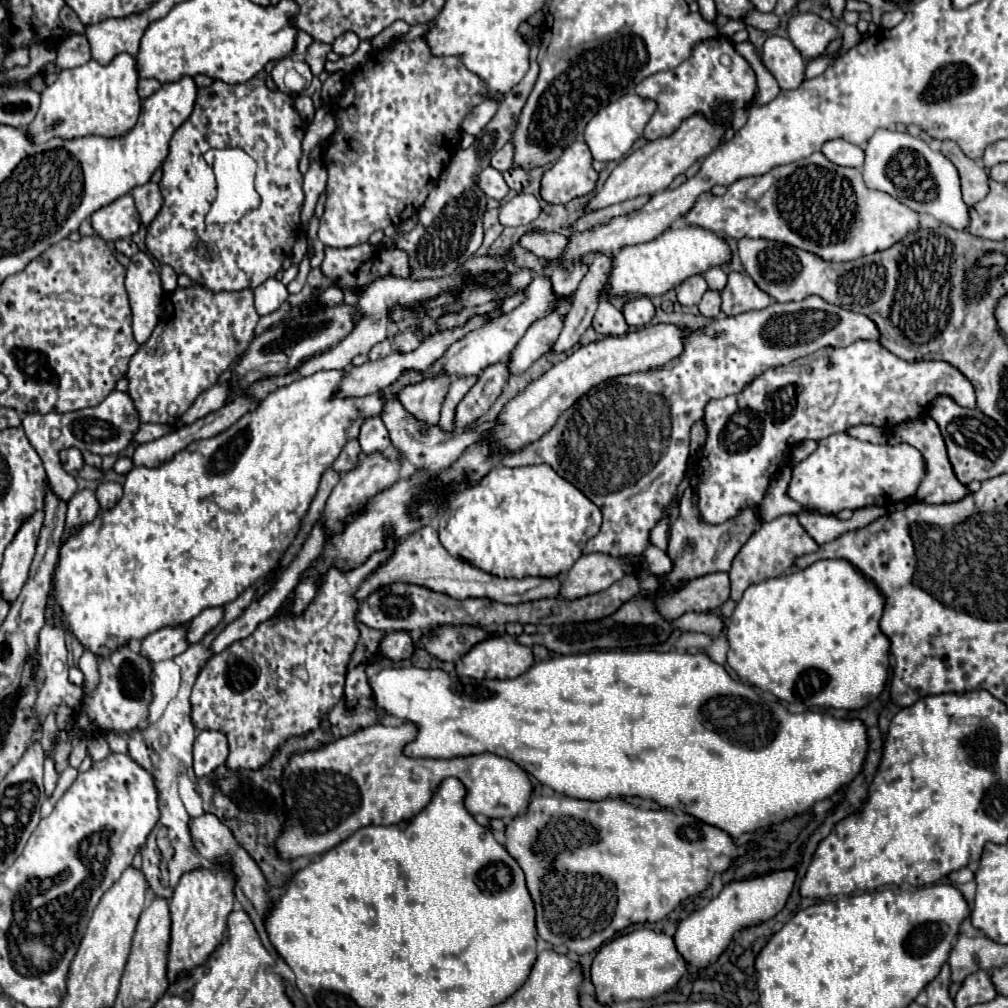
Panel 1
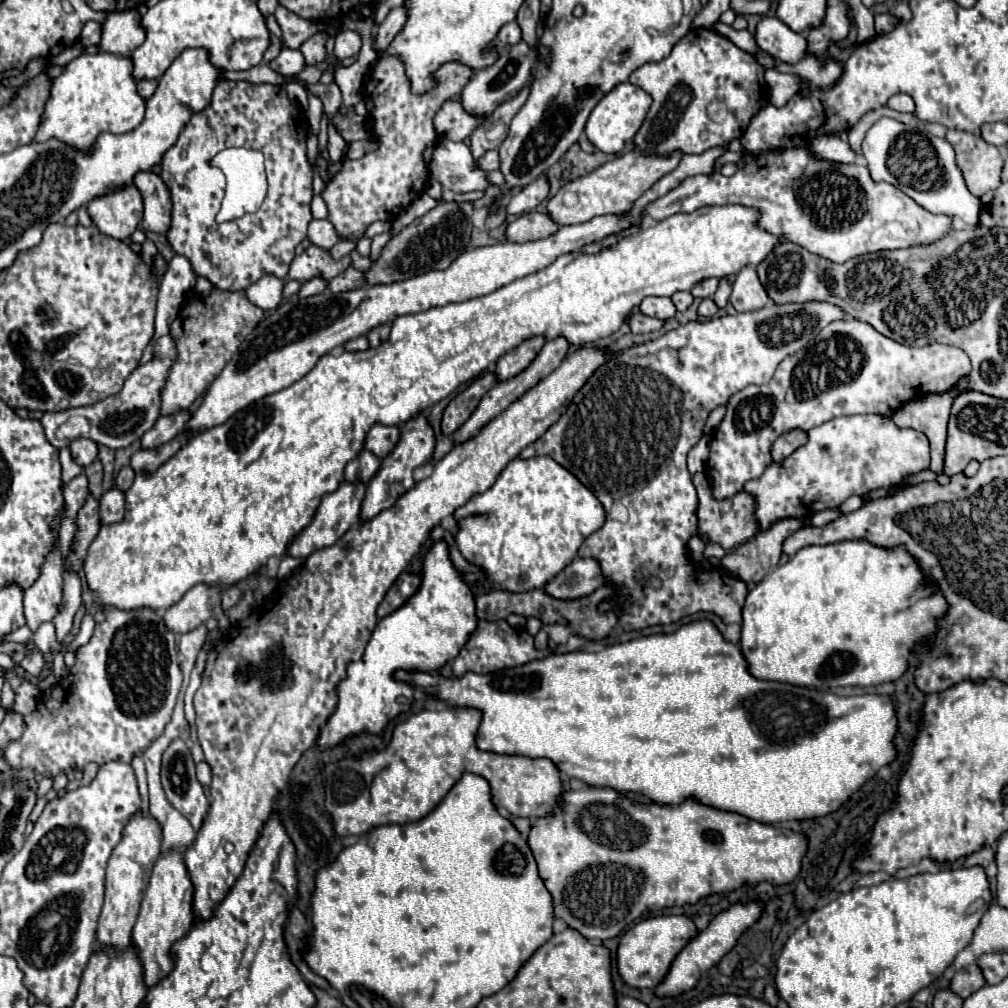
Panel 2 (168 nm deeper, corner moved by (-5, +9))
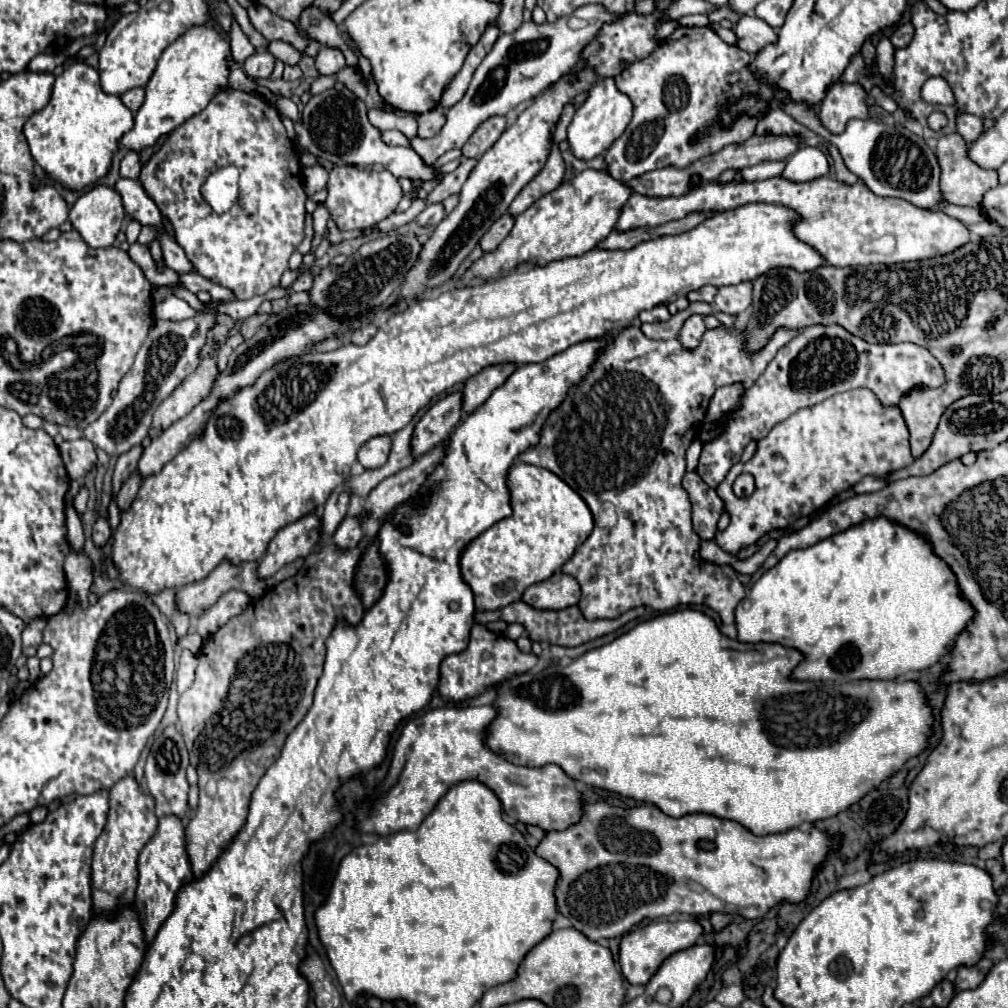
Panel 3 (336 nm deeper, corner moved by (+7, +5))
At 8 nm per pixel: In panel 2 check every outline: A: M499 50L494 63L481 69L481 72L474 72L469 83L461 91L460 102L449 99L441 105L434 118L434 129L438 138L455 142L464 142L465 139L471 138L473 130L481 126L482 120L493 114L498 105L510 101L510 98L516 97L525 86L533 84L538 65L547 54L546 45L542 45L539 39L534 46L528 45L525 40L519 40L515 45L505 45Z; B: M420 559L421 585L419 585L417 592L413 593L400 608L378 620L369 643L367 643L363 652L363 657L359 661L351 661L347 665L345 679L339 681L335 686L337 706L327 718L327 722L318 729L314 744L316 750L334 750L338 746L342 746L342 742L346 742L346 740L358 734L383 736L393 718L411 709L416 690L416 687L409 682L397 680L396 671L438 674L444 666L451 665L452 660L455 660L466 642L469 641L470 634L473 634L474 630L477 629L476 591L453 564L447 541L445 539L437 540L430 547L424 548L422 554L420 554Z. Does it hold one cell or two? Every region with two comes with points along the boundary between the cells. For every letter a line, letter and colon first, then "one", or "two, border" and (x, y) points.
A: two, border (460, 102), (459, 104), (467, 112), (481, 120)
B: one

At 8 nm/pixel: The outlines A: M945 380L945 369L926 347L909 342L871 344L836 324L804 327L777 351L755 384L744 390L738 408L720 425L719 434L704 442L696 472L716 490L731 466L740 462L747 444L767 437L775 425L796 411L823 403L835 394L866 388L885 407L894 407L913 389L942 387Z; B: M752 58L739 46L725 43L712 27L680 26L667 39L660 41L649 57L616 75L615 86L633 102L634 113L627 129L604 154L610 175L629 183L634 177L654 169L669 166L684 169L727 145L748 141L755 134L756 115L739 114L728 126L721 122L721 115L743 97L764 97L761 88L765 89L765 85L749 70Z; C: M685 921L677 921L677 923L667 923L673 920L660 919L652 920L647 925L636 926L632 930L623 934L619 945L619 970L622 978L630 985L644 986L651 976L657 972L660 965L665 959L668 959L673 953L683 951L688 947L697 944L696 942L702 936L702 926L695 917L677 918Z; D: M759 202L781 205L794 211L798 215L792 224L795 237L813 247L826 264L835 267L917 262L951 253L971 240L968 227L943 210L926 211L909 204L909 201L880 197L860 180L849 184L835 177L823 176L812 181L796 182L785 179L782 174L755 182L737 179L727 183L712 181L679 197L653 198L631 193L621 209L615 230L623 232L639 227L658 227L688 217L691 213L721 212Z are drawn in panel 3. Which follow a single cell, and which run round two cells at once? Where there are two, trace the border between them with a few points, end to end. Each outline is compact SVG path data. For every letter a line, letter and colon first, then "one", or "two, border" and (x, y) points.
A: one
B: one
C: one
D: one

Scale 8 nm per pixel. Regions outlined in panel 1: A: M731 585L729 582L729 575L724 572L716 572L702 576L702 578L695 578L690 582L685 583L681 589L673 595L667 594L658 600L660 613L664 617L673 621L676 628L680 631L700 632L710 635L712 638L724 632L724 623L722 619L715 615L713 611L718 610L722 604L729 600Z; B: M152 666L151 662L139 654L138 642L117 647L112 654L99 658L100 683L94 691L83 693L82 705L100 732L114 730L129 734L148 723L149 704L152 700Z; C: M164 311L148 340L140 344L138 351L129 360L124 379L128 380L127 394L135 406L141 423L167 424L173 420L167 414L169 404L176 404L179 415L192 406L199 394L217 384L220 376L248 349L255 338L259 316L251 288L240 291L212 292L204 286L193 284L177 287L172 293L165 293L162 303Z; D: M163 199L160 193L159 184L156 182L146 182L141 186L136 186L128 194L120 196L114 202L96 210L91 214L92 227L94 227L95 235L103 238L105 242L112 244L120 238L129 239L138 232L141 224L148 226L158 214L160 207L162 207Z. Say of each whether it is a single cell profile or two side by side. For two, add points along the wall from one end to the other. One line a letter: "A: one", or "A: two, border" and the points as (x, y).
A: two, border (713, 612), (691, 611), (684, 613), (673, 621)
B: one
C: one
D: two, border (130, 193), (135, 208), (141, 223)

